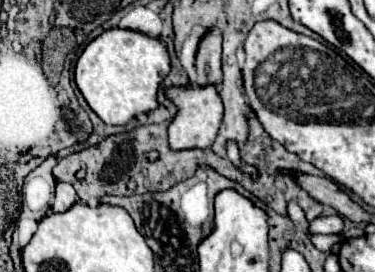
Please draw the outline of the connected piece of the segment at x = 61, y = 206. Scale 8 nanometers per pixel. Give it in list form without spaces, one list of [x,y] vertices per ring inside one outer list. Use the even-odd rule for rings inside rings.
[[[57,183],[55,201],[53,201],[53,207],[51,209],[55,213],[63,213],[69,207],[73,207],[77,201],[79,201],[79,195],[77,195],[77,191],[69,183]]]

